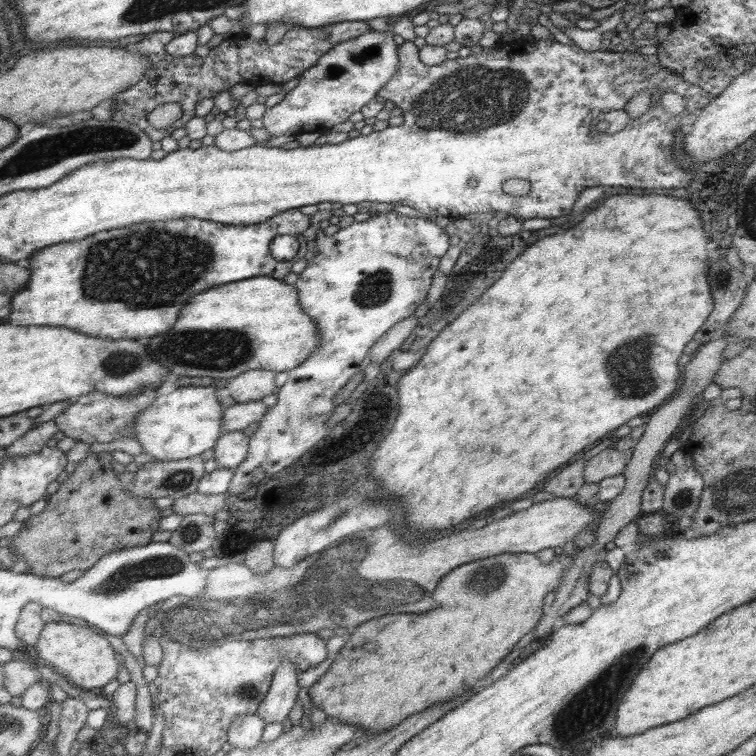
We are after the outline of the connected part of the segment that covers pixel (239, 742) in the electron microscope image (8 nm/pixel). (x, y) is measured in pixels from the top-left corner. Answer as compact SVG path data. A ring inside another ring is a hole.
M257 714L239 715L227 729L227 743L234 748L249 750L260 743L265 721L257 717Z

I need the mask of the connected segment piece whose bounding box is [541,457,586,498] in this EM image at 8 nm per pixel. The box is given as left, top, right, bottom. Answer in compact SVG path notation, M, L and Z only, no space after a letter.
M580 457L573 463L563 465L560 471L545 482L543 492L555 494L556 497L571 497L577 492L577 489L584 483L583 473L586 460Z

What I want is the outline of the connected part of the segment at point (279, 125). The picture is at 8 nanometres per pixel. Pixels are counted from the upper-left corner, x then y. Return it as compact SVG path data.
M371 29L334 44L313 66L298 76L297 84L284 93L279 103L265 109L260 118L262 128L269 136L287 136L324 131L341 124L375 97L377 91L393 76L397 65L397 45L391 31Z

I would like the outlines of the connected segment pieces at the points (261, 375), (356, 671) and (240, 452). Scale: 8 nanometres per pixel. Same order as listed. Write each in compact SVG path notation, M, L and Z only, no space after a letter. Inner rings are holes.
M263 369L242 372L228 381L227 393L237 403L260 401L275 390L275 373Z
M564 552L555 554L547 564L541 564L531 553L503 553L453 568L439 580L431 594L437 608L419 612L419 616L386 614L355 626L329 669L308 689L312 708L322 710L329 720L357 727L362 734L375 735L389 731L403 718L437 702L461 696L472 689L477 680L485 678L521 636L535 628L545 610L543 597L559 586L560 578L572 560ZM369 640L379 644L377 652L369 654L361 648L361 644Z
M223 431L212 447L217 466L234 470L245 458L250 438L242 431Z

